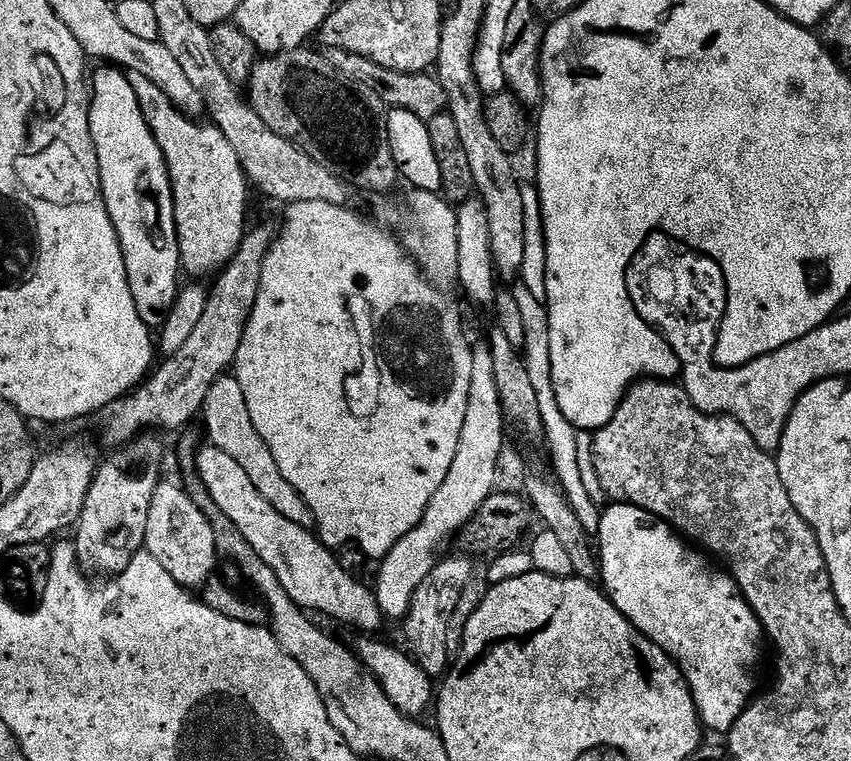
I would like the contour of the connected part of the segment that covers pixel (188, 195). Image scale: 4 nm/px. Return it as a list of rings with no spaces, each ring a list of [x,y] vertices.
[[[130,72],[128,73],[128,81],[138,98],[142,118],[146,118],[146,126],[150,126],[168,167],[168,177],[172,183],[172,197],[174,198],[174,218],[176,219],[176,233],[180,247],[180,262],[183,271],[187,275],[189,272],[192,278],[215,277],[232,261],[234,254],[244,241],[246,231],[244,215],[248,212],[250,185],[242,166],[238,162],[238,154],[234,154],[230,142],[226,142],[226,134],[222,134],[222,130],[218,130],[215,124],[197,122],[193,117],[185,116],[183,112],[178,111],[172,105],[170,98],[166,98],[166,94],[162,94],[162,90],[158,90],[158,86],[154,86],[154,82],[148,81],[142,74]]]

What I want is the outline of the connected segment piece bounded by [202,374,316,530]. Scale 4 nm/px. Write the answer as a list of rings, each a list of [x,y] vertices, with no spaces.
[[[235,375],[219,376],[214,386],[210,386],[210,394],[206,394],[204,403],[203,420],[204,428],[208,431],[207,443],[234,458],[234,462],[238,462],[246,478],[250,478],[254,490],[258,490],[258,494],[262,494],[262,498],[266,498],[266,502],[270,502],[270,506],[274,506],[274,510],[278,510],[282,518],[290,518],[290,522],[303,528],[315,529],[316,519],[310,506],[306,506],[302,494],[298,494],[298,490],[294,490],[294,486],[286,482],[282,470],[278,470],[278,462],[274,462],[274,454],[270,454],[270,446],[262,438],[262,434],[258,434],[254,422],[250,422],[246,394],[242,394],[242,386],[238,386]]]

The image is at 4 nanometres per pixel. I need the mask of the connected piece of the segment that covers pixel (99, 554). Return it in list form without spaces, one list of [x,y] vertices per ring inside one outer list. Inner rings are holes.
[[[141,434],[127,444],[117,447],[113,451],[116,452],[113,456],[99,461],[96,476],[92,479],[92,485],[86,494],[86,502],[82,506],[82,514],[74,525],[76,559],[79,560],[81,568],[89,573],[122,573],[126,570],[126,566],[130,566],[136,553],[145,547],[146,526],[150,522],[150,502],[154,502],[154,490],[162,482],[160,459],[164,456],[164,448],[156,436],[159,435]]]

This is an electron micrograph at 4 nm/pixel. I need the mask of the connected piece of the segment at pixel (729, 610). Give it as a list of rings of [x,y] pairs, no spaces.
[[[612,502],[607,505],[600,513],[600,530],[598,533],[598,559],[600,562],[600,580],[602,581],[603,591],[606,593],[613,606],[632,623],[632,627],[637,628],[641,634],[650,637],[652,641],[664,649],[673,660],[680,666],[684,674],[688,687],[692,689],[692,697],[696,703],[696,712],[700,716],[701,725],[712,732],[721,732],[727,734],[731,732],[734,722],[748,709],[748,705],[754,699],[754,693],[757,691],[756,680],[752,677],[752,671],[760,664],[760,643],[765,643],[766,633],[760,626],[760,619],[754,614],[754,610],[748,605],[748,599],[740,592],[736,581],[732,579],[727,571],[715,568],[703,551],[697,550],[687,539],[681,538],[676,529],[665,520],[659,520],[654,514],[642,510],[633,504],[621,504]]]

